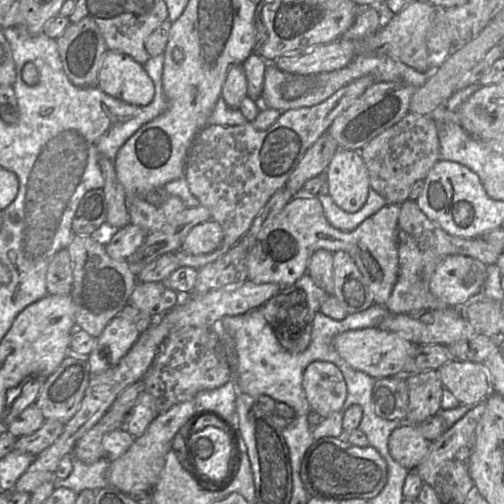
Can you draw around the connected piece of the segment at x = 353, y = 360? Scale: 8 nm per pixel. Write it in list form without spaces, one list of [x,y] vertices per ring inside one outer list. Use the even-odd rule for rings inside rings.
[[[378,327],[348,330],[340,333],[333,339],[333,345],[338,354],[352,368],[375,379],[403,375],[406,362],[418,346],[397,333],[382,330]]]

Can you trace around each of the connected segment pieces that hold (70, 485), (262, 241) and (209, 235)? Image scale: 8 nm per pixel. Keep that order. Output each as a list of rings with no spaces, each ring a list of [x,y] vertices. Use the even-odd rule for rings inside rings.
[[[100,458],[92,464],[86,464],[80,460],[73,459],[73,469],[66,479],[54,478],[56,488],[65,487],[76,494],[85,489],[99,491],[109,486],[108,470],[110,461]]]
[[[317,195],[294,196],[274,220],[262,230],[248,254],[248,280],[256,283],[294,284],[307,271],[312,254],[325,249],[347,252],[366,280],[373,304],[384,306],[398,277],[398,220],[401,205],[388,203],[352,231],[334,228],[327,220]]]
[[[213,219],[193,227],[187,234],[181,250],[192,255],[205,255],[216,250],[223,241],[223,230]]]

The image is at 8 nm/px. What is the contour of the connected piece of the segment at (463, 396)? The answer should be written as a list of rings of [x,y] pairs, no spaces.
[[[452,359],[438,369],[444,388],[457,400],[473,407],[493,393],[489,374],[483,363]]]

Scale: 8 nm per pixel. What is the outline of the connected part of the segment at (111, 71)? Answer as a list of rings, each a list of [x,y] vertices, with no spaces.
[[[106,50],[98,74],[98,87],[106,94],[135,106],[146,106],[154,98],[155,87],[144,66],[130,56]]]

